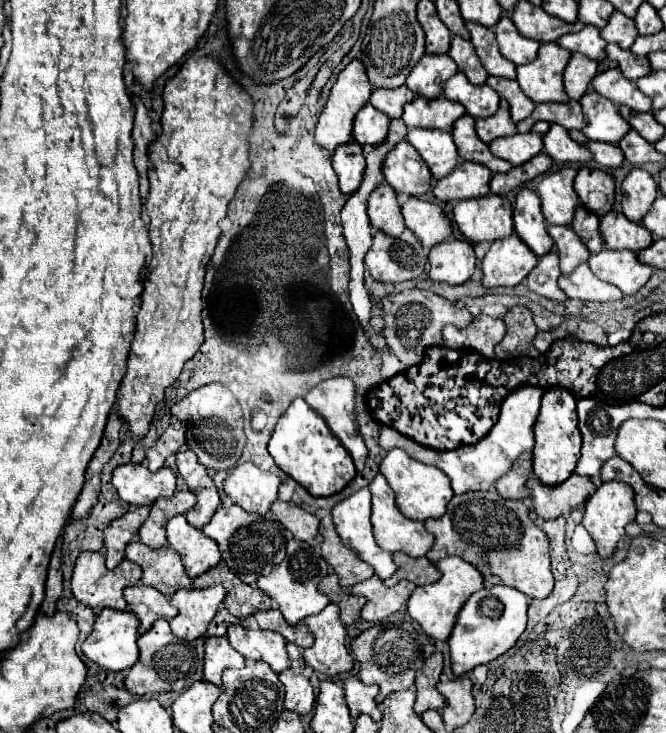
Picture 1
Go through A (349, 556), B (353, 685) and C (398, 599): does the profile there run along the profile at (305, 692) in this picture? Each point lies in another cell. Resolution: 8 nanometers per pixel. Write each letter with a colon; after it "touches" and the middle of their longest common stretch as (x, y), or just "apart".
A: apart
B: apart
C: apart

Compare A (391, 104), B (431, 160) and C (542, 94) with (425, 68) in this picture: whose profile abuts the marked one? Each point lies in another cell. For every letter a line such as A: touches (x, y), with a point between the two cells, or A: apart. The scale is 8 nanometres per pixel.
A: touches (409, 89)
B: apart
C: apart

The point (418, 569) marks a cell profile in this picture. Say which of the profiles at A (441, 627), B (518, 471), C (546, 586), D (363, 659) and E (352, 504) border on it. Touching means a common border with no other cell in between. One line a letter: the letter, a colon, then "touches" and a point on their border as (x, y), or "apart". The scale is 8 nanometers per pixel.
A: touches (436, 580)
B: apart
C: touches (429, 560)
D: apart
E: touches (396, 567)

